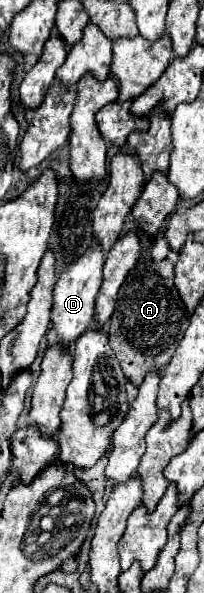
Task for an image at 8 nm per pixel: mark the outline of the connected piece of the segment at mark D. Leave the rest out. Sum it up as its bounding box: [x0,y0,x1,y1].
[51,243,103,347]

